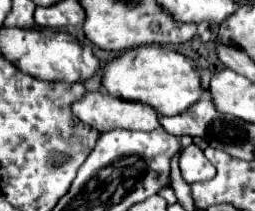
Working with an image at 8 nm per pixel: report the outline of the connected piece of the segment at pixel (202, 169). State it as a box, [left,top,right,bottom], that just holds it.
[179,143,215,185]

